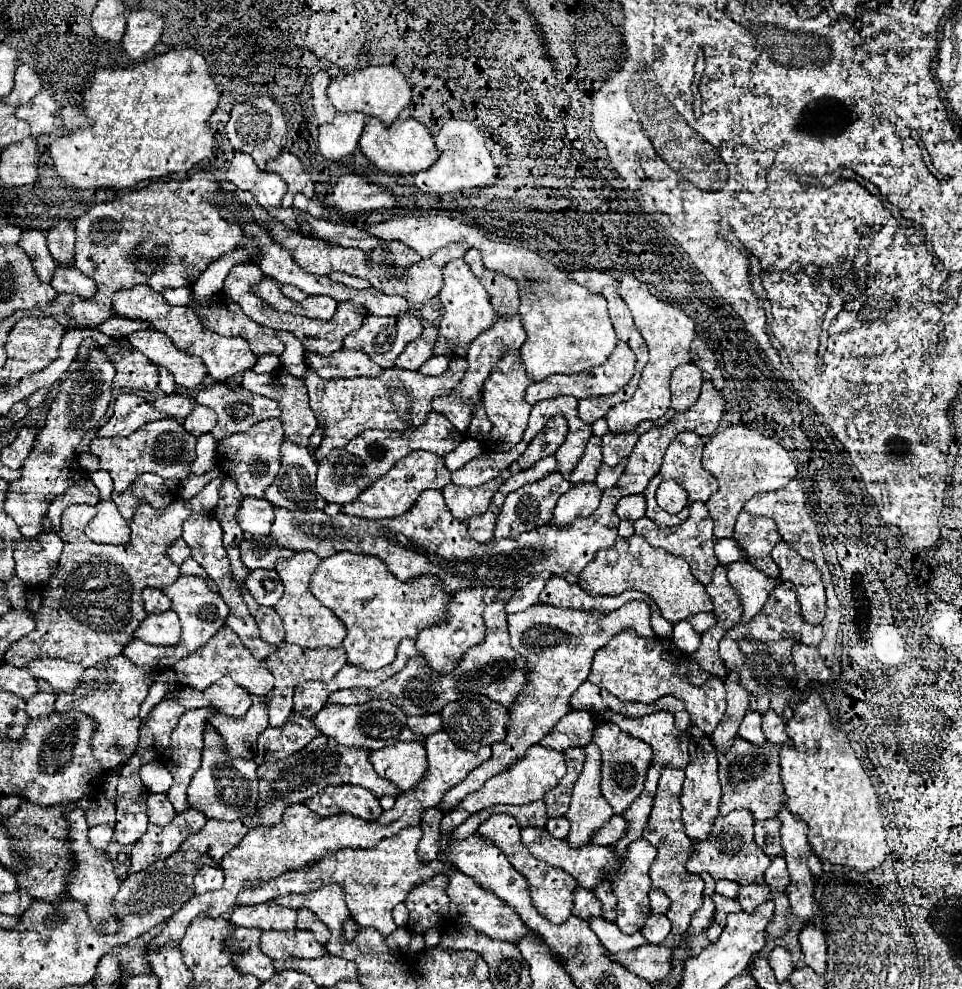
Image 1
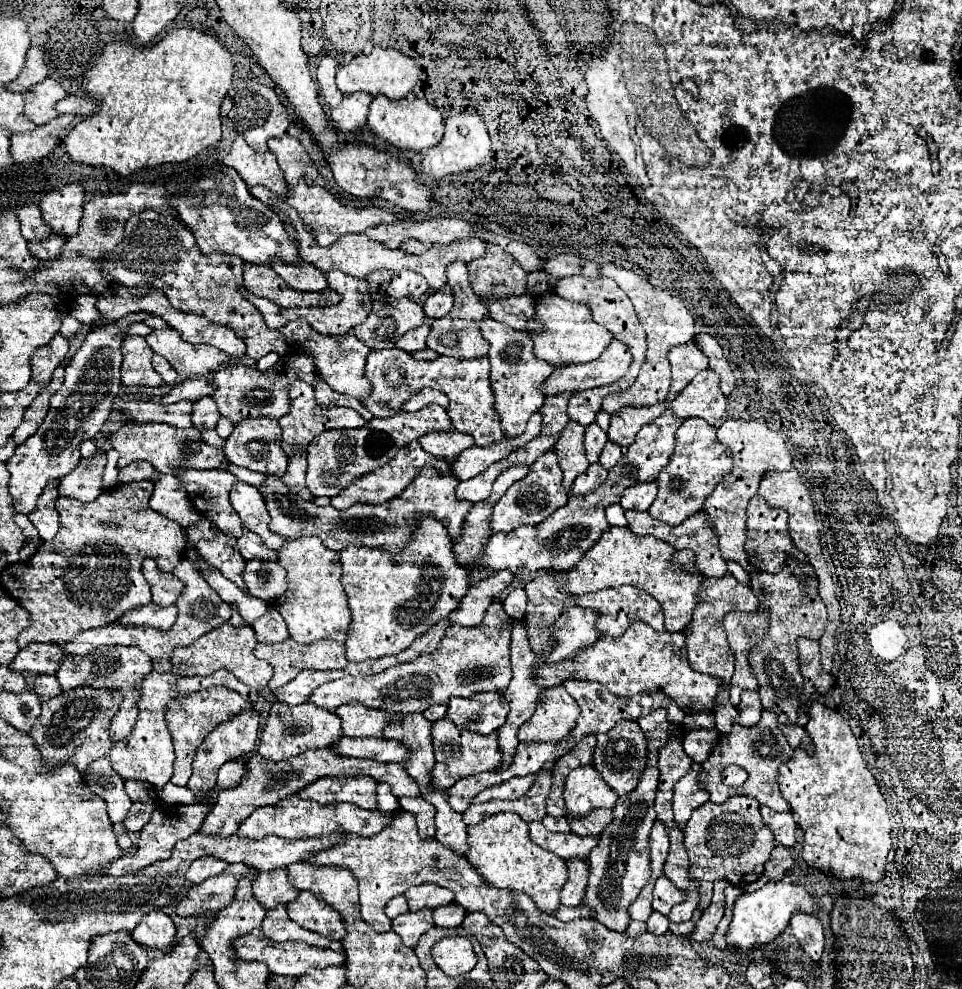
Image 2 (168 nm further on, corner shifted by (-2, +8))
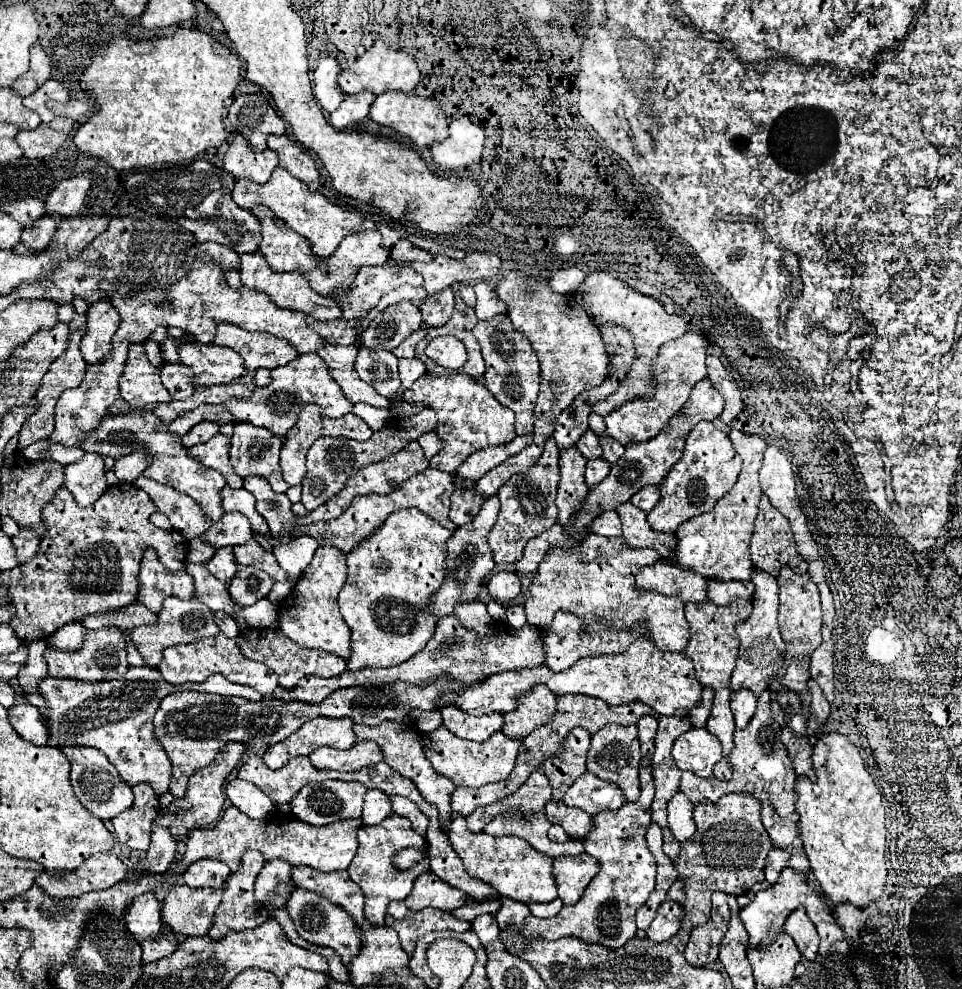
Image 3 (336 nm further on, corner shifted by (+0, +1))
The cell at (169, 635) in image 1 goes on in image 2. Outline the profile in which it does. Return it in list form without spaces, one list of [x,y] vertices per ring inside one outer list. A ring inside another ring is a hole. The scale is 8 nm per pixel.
[[[149,603],[141,609],[131,609],[129,613],[125,613],[121,617],[121,625],[129,625],[129,627],[137,627],[137,625],[147,625],[159,631],[169,631],[173,627],[177,619],[177,605],[169,605],[169,607],[159,607],[155,603]]]

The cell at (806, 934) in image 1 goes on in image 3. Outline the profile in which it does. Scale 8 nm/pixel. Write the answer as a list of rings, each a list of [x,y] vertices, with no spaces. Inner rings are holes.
[[[797,906],[789,918],[785,920],[783,930],[795,940],[799,952],[807,958],[807,960],[815,960],[817,958],[817,948],[819,948],[819,936],[815,930],[815,924],[809,920],[809,916],[805,914],[803,906]]]

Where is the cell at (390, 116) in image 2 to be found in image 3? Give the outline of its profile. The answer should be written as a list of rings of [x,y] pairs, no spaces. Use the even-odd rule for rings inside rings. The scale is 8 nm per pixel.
[[[383,92],[371,104],[371,118],[383,126],[393,128],[401,136],[407,136],[419,148],[429,148],[431,144],[445,140],[449,134],[447,116],[433,98],[421,98],[421,96],[413,96],[413,94],[409,96],[403,92]]]

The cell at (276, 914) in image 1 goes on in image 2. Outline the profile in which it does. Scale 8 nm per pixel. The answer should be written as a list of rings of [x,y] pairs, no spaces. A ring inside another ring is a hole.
[[[275,869],[265,871],[257,877],[257,881],[253,883],[253,895],[265,909],[273,909],[277,905],[287,905],[295,901],[299,891],[289,885],[285,869]]]

